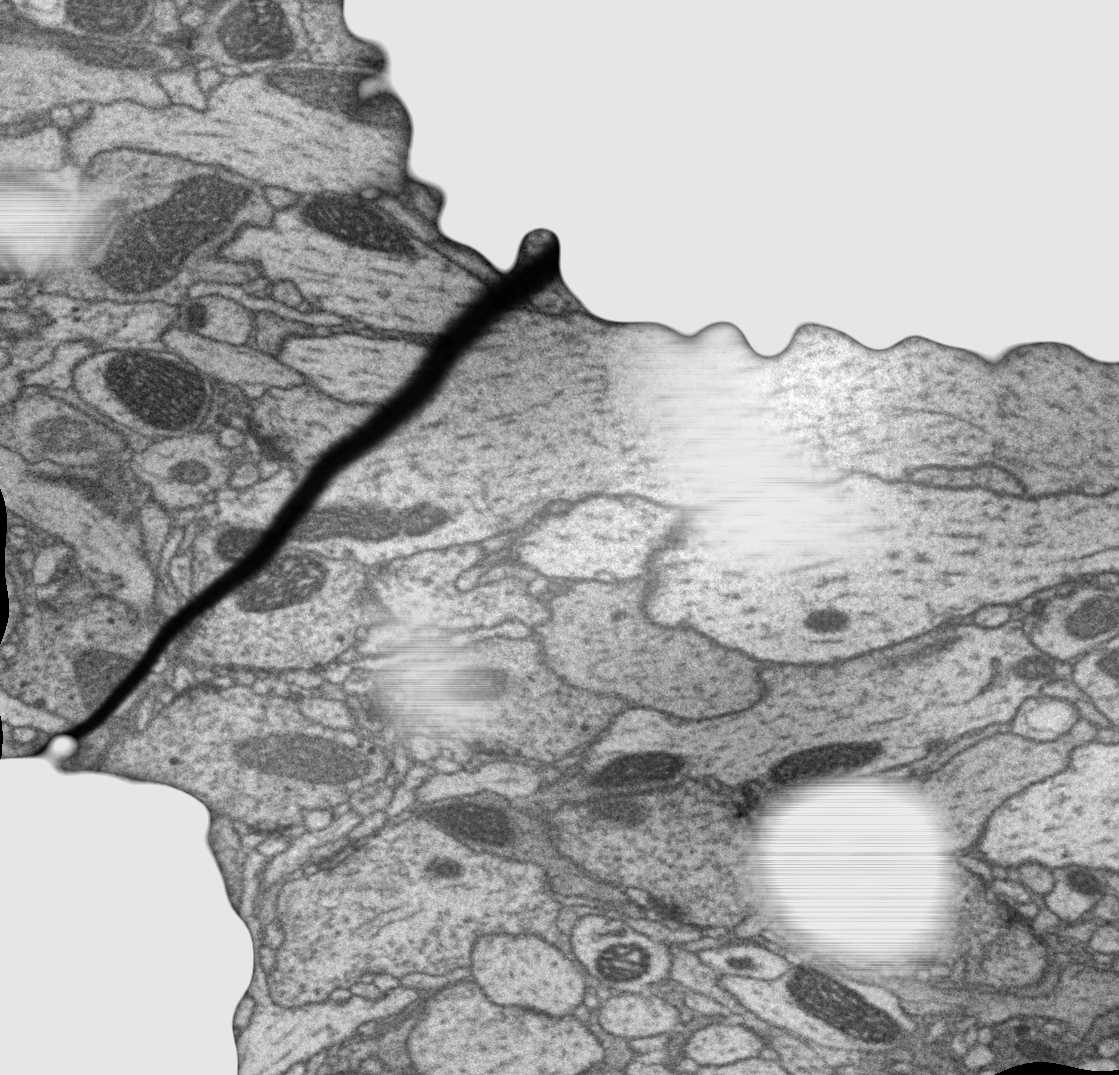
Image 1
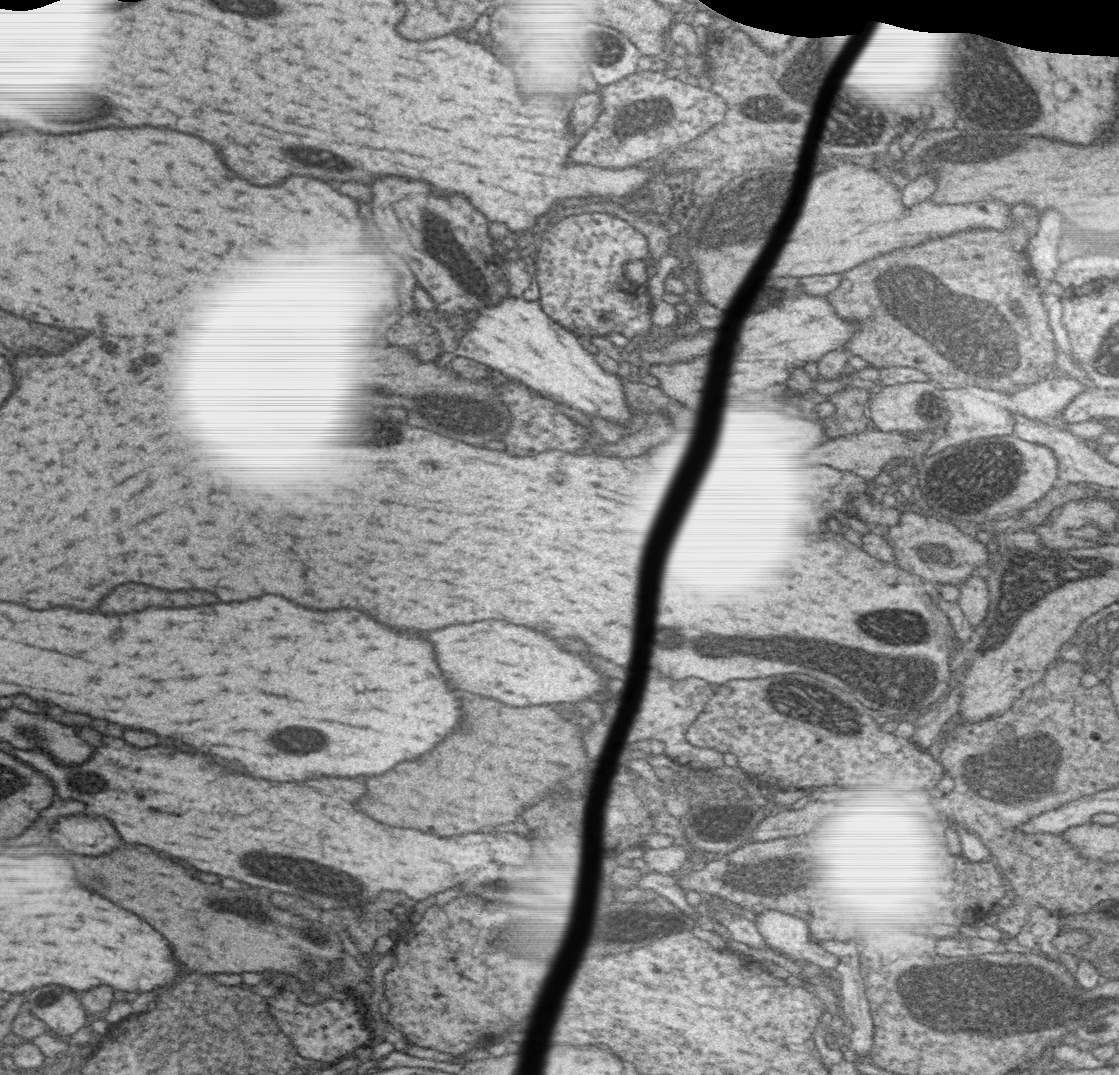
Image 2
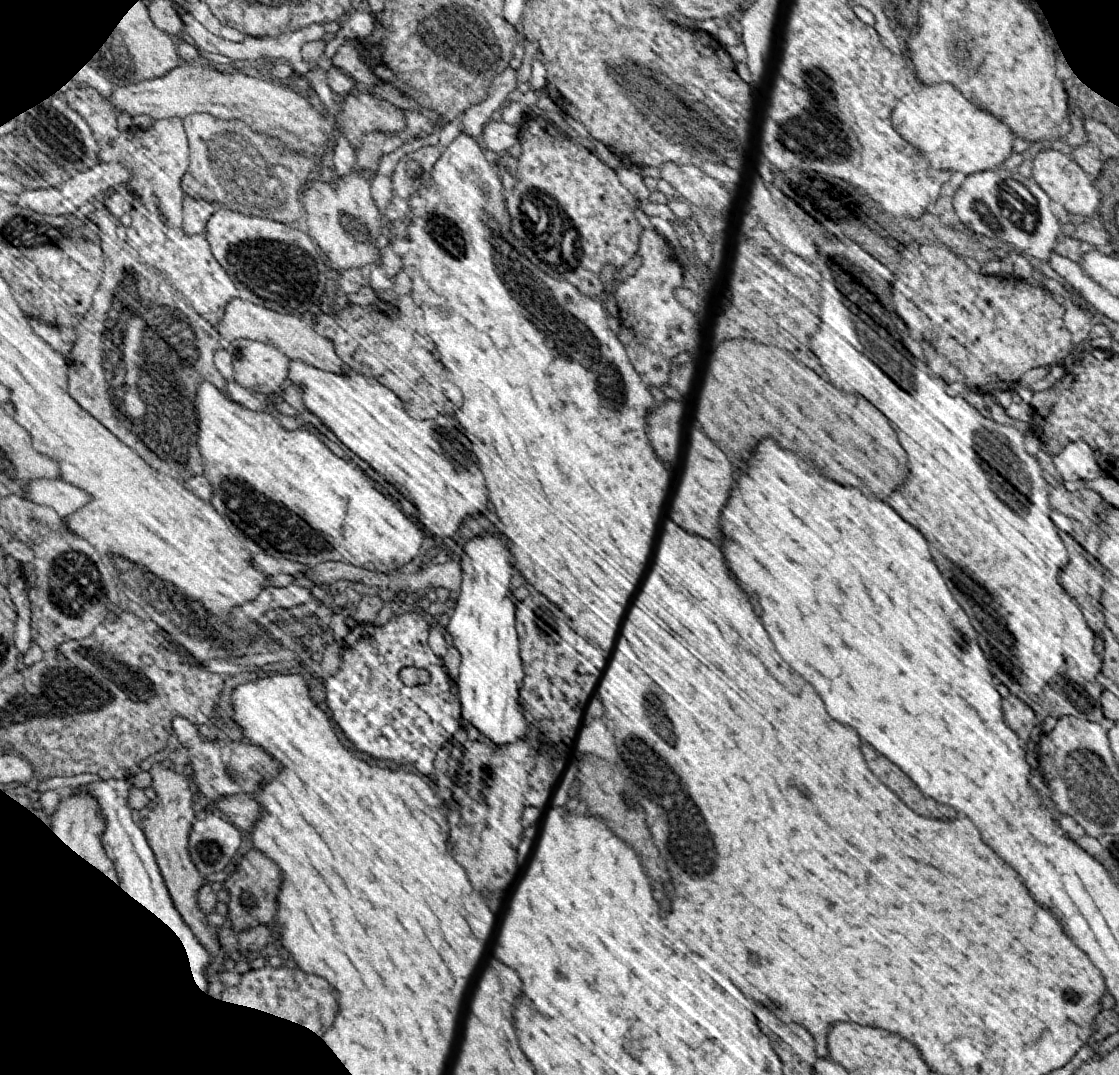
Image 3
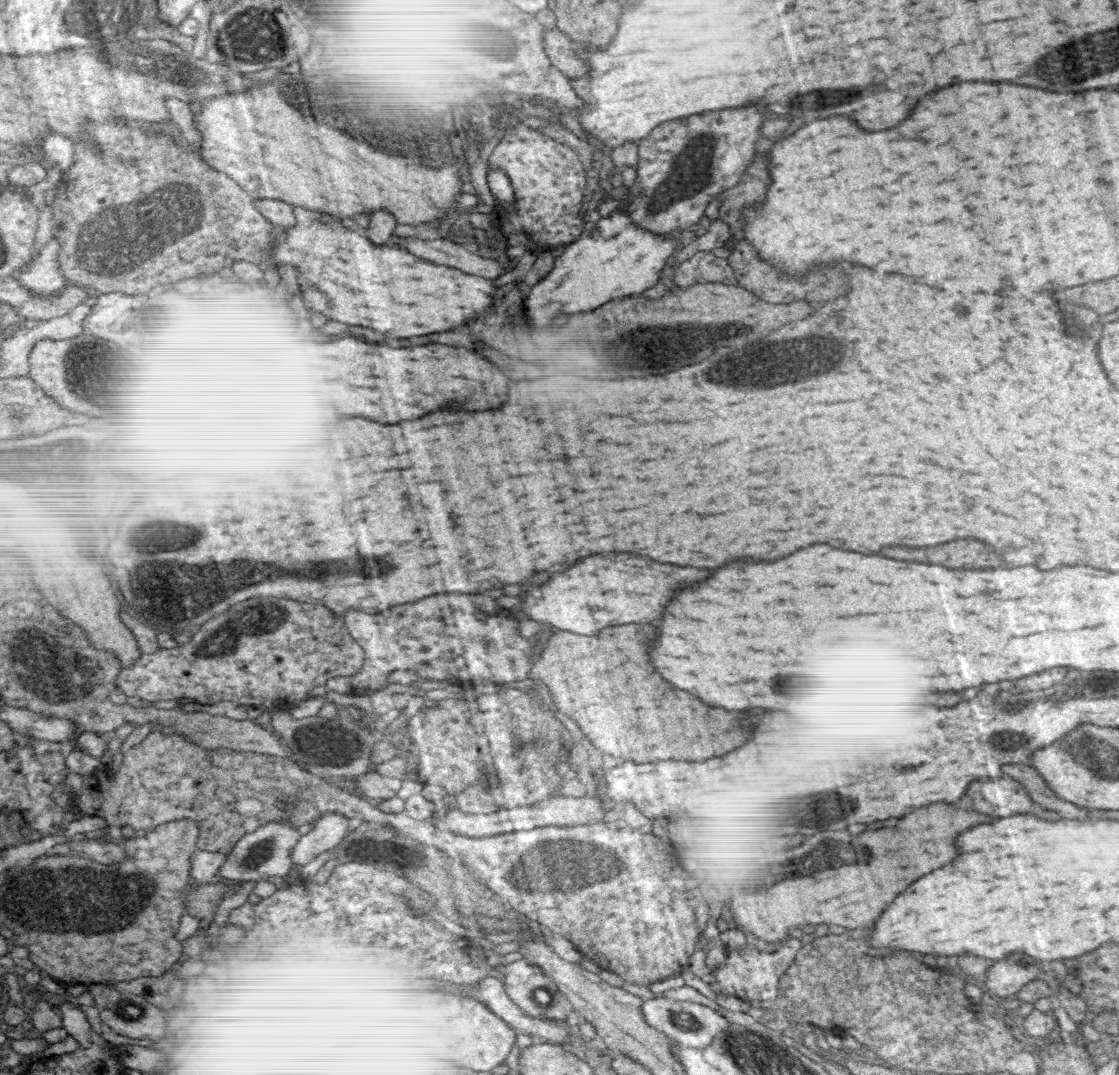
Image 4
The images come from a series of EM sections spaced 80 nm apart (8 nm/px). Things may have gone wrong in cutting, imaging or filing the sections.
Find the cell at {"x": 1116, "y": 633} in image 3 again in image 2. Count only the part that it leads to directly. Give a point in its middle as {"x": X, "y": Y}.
{"x": 213, "y": 930}

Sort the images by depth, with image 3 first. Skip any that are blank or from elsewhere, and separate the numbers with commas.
3, 1, 2, 4

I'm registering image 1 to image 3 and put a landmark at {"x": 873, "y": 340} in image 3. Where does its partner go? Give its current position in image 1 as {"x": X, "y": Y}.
{"x": 624, "y": 767}

